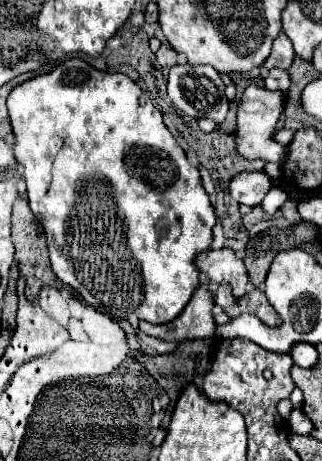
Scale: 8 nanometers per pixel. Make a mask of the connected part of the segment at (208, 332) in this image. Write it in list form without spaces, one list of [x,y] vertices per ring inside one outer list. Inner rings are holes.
[[[203,281],[197,291],[193,293],[189,305],[181,311],[181,315],[165,325],[153,325],[153,323],[139,323],[139,329],[151,337],[163,339],[163,341],[185,341],[185,339],[205,339],[215,337],[215,319],[213,309],[215,301],[209,291],[209,281]]]

